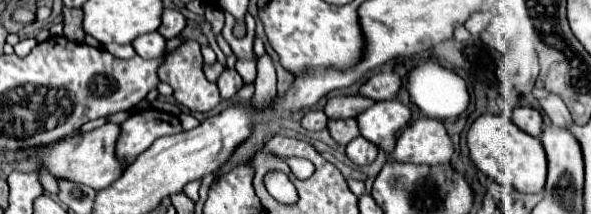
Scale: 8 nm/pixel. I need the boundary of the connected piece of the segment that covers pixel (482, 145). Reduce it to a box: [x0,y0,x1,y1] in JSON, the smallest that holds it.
[466,114,546,194]

